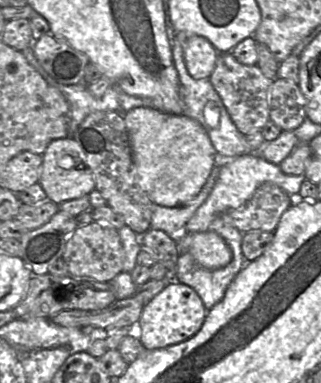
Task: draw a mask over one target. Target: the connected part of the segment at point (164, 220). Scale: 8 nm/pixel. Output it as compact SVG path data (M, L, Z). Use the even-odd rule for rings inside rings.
M219 162L214 166L207 182L198 195L189 203L178 207L165 207L153 203L151 228L162 230L171 237L178 237L196 210L210 195L220 172Z

